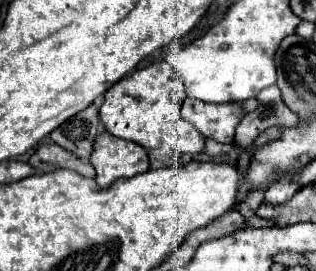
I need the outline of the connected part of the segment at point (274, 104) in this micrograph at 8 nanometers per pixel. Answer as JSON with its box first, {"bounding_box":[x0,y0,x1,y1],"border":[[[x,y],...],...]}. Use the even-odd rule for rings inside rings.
{"bounding_box":[235,85,299,149],"border":[[[277,85],[263,89],[259,95],[259,107],[243,117],[235,133],[235,145],[243,149],[251,149],[253,141],[269,127],[295,127],[299,125],[299,117],[289,111],[289,107],[281,99],[281,91]]]}

